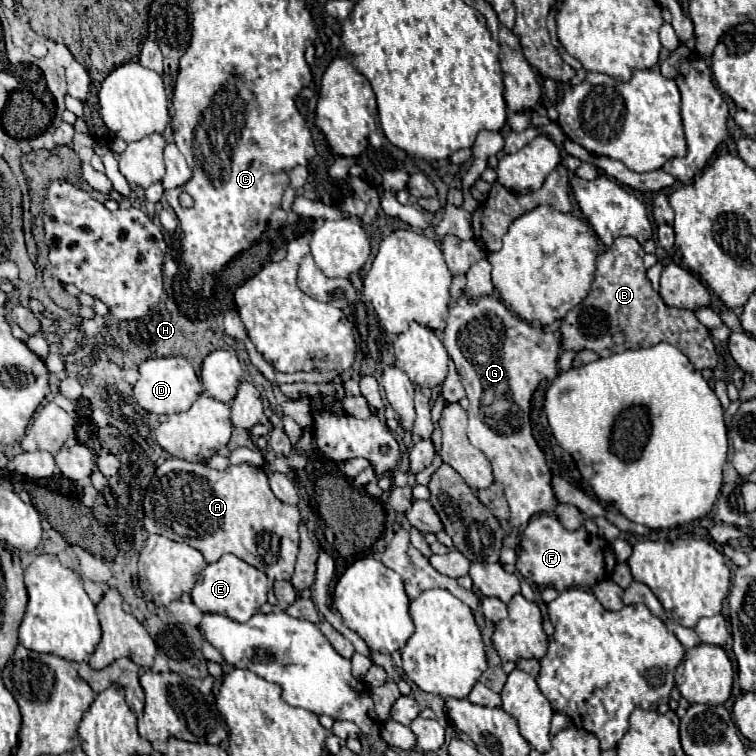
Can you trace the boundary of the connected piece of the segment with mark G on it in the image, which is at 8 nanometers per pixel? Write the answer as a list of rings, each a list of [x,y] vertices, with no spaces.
[[[463,294],[457,302],[449,308],[447,328],[443,344],[451,356],[451,360],[457,366],[457,372],[461,376],[461,382],[467,390],[467,398],[471,402],[467,414],[469,414],[469,426],[467,436],[473,446],[477,446],[491,462],[495,482],[501,482],[505,488],[507,504],[509,504],[509,524],[523,528],[527,526],[529,518],[535,514],[553,514],[557,506],[557,498],[551,488],[551,470],[545,464],[545,456],[541,448],[537,446],[533,434],[531,434],[531,422],[529,422],[529,408],[531,408],[531,396],[541,380],[553,380],[559,374],[557,360],[561,354],[561,334],[559,332],[543,332],[541,328],[533,328],[525,320],[517,318],[499,298],[495,296],[483,296],[479,302],[471,304],[467,296]]]

